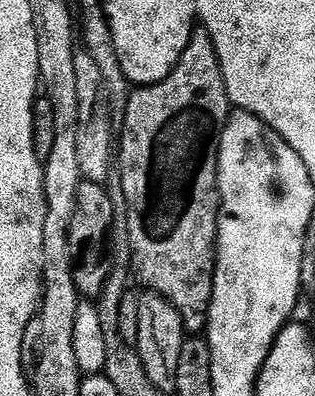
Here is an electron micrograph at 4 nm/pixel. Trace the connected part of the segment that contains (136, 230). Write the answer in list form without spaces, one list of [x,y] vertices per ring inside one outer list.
[[[194,29],[191,40],[179,60],[179,64],[163,80],[154,86],[138,86],[129,95],[129,103],[125,105],[123,117],[125,127],[119,130],[119,170],[121,175],[119,181],[123,188],[125,207],[127,208],[127,224],[129,225],[129,249],[133,251],[132,269],[135,271],[135,278],[145,285],[146,291],[161,294],[173,305],[179,313],[190,335],[197,336],[206,329],[209,321],[209,309],[213,299],[213,277],[217,267],[217,215],[221,213],[221,193],[217,183],[217,157],[219,156],[219,144],[221,133],[227,124],[231,113],[231,103],[227,96],[227,84],[223,80],[223,72],[219,64],[219,56],[215,52],[215,44],[205,29]]]

